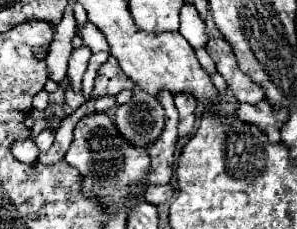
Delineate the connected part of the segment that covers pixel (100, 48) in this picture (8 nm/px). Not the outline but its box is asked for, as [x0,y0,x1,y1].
[81,24,109,52]

